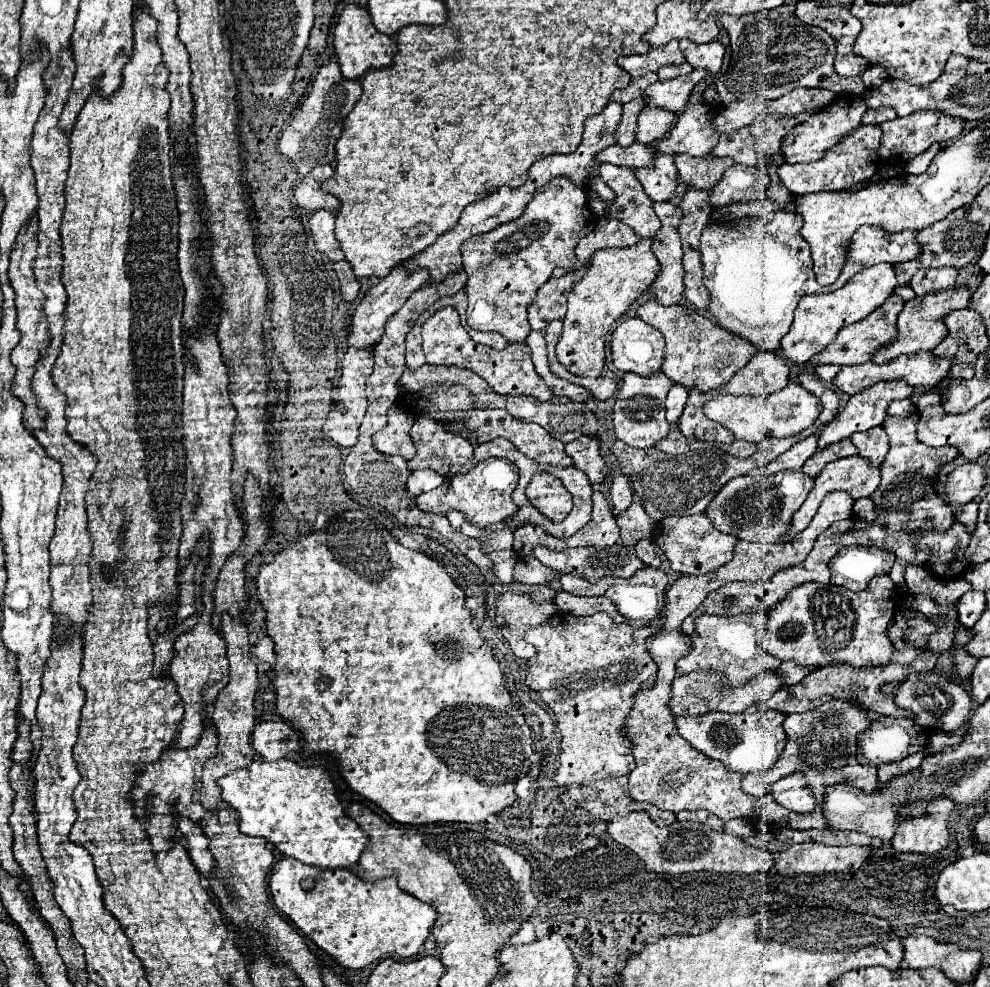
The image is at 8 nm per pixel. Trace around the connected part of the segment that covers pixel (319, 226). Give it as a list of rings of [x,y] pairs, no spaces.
[[[316,211],[310,217],[310,229],[314,239],[336,239],[334,237],[336,215],[332,211]]]

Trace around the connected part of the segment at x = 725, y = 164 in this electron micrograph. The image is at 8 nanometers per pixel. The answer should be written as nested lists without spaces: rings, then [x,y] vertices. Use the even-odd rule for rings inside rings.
[[[676,155],[674,163],[678,167],[678,175],[684,181],[684,185],[694,185],[700,189],[714,189],[714,185],[720,181],[722,173],[734,165],[730,157],[690,157],[690,155]]]

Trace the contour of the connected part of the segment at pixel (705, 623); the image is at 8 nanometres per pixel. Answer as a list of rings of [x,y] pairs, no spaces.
[[[746,611],[734,617],[726,615],[700,615],[694,621],[694,633],[690,635],[692,641],[692,651],[684,655],[676,667],[682,669],[684,673],[690,671],[720,671],[728,683],[728,687],[740,687],[748,679],[756,677],[764,669],[776,669],[780,667],[780,659],[762,653],[758,643],[756,643],[756,631],[766,629],[768,613],[766,611]]]

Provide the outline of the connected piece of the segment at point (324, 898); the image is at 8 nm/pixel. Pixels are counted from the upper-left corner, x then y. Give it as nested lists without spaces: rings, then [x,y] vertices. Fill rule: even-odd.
[[[294,857],[280,859],[272,873],[270,873],[270,895],[274,907],[284,913],[308,939],[312,939],[322,951],[326,951],[338,965],[346,969],[364,969],[370,963],[384,959],[384,957],[400,957],[408,959],[418,955],[418,949],[428,939],[430,927],[436,921],[436,909],[428,903],[418,901],[416,897],[404,893],[398,889],[396,879],[386,877],[374,883],[366,883],[358,879],[350,869],[326,869],[320,871],[318,867],[306,865]],[[304,877],[312,877],[316,881],[316,887],[312,891],[304,891],[300,881]]]

